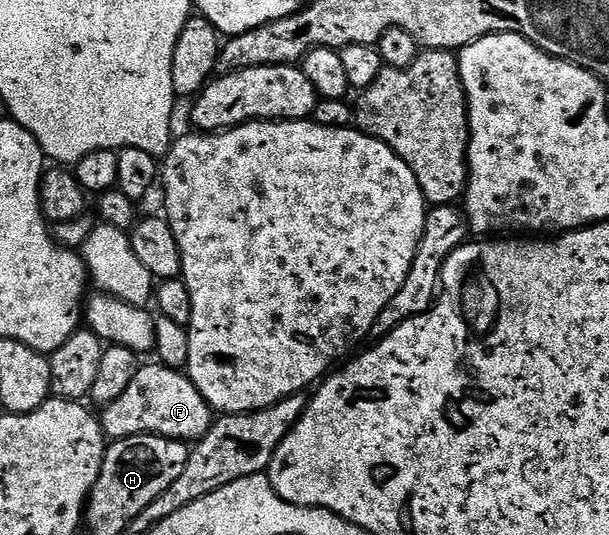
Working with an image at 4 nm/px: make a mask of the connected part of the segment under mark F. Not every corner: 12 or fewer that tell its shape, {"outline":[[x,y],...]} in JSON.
{"outline":[[139,365],[100,414],[115,439],[203,438],[216,418],[183,371]]}

